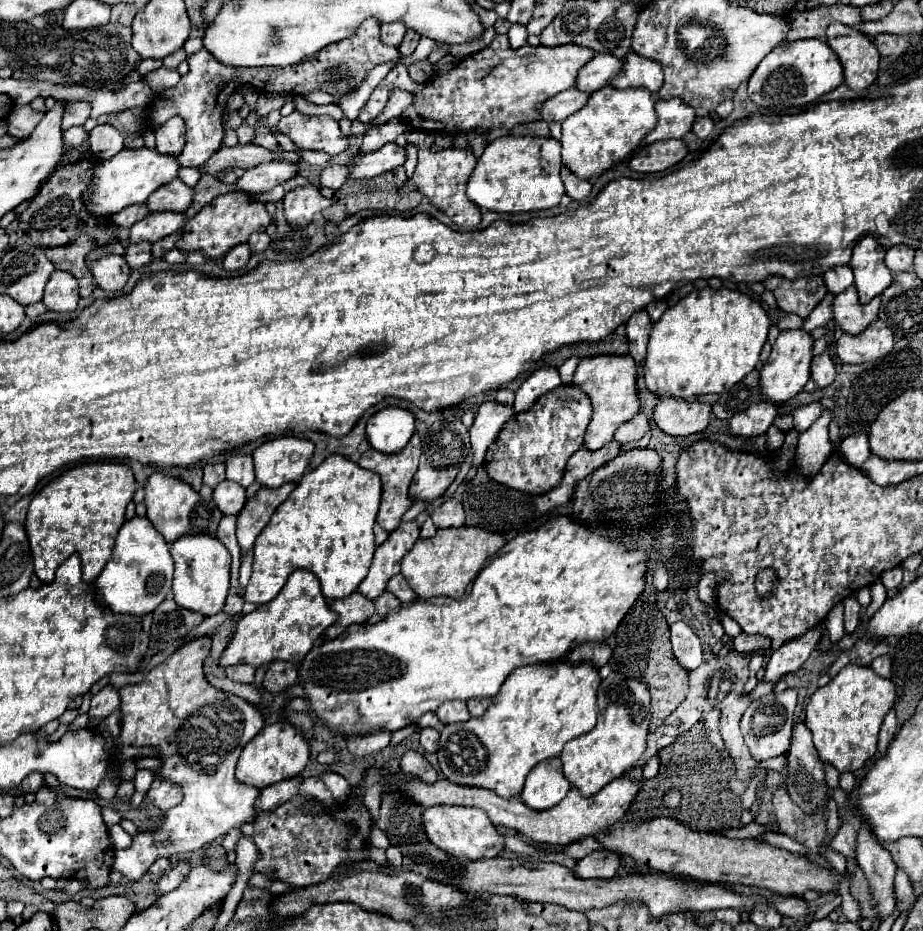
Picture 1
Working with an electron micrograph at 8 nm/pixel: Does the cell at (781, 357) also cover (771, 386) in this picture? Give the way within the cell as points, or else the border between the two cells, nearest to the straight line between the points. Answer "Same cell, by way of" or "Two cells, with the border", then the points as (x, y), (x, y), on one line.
Same cell, by way of (777, 382)

